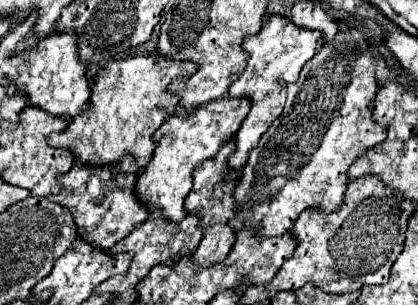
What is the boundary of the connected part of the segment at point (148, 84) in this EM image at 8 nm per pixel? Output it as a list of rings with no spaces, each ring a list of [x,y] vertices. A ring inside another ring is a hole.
[[[157,52],[123,56],[107,62],[93,78],[87,112],[75,116],[63,132],[51,134],[47,144],[55,148],[69,148],[77,162],[97,166],[115,164],[125,152],[133,152],[139,168],[143,170],[155,148],[153,132],[165,120],[163,102],[167,100],[169,84],[179,76],[187,76],[189,68],[197,68],[197,64],[179,62]]]

